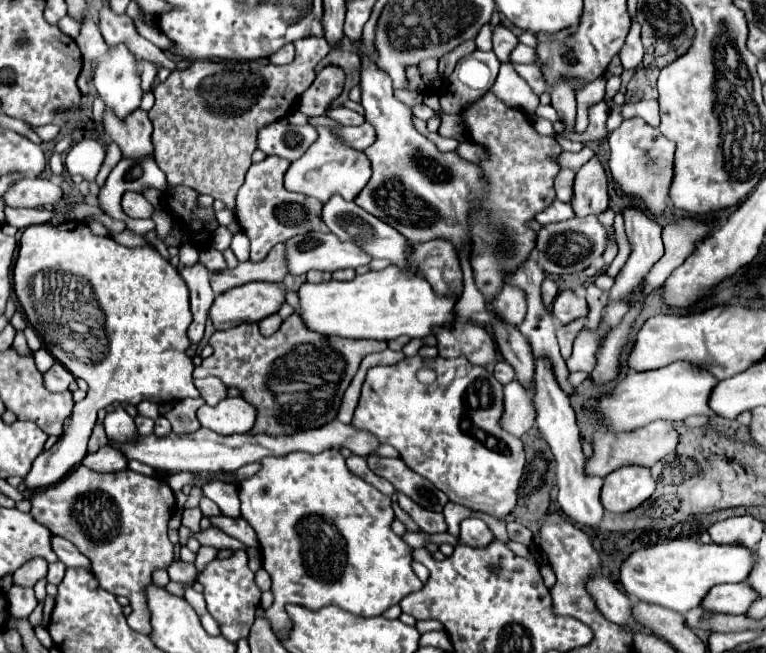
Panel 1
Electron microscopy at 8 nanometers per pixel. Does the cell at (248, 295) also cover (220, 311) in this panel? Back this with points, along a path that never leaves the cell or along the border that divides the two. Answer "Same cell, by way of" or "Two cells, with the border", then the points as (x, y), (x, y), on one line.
Same cell, by way of (248, 297)

